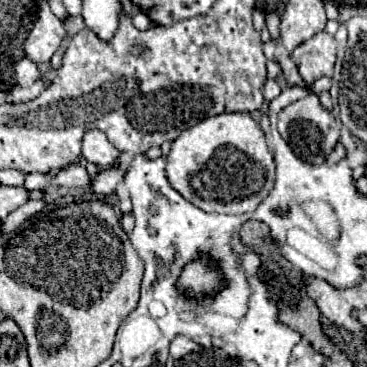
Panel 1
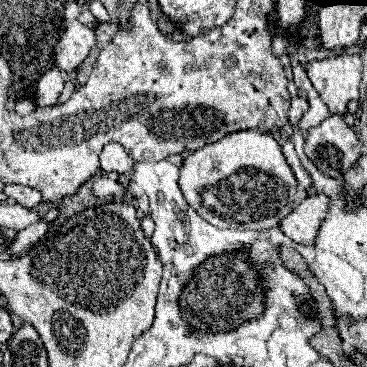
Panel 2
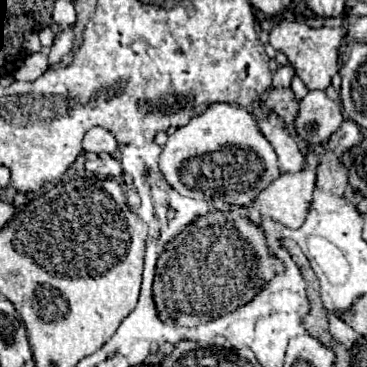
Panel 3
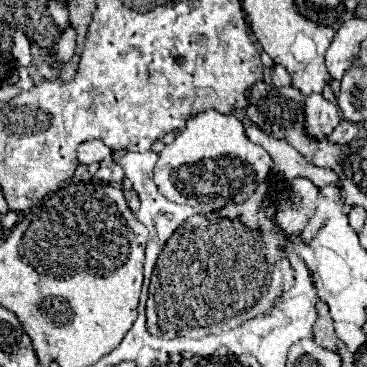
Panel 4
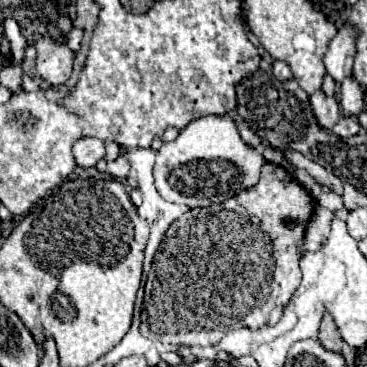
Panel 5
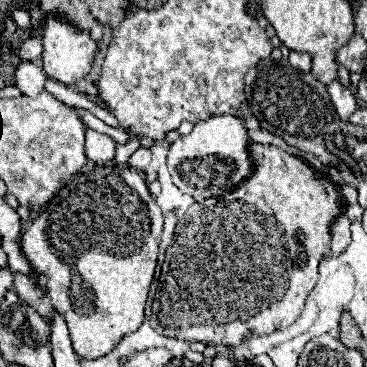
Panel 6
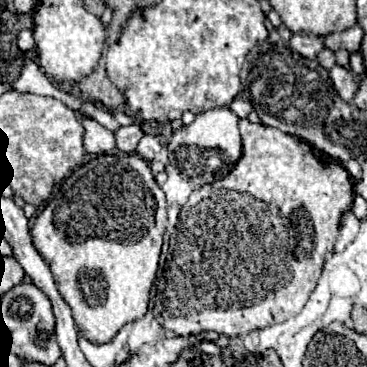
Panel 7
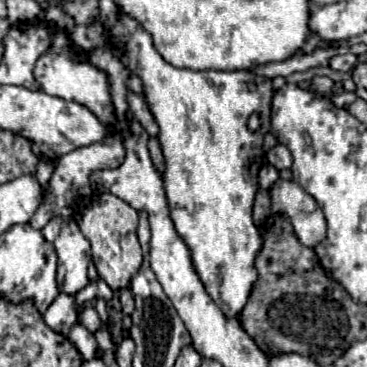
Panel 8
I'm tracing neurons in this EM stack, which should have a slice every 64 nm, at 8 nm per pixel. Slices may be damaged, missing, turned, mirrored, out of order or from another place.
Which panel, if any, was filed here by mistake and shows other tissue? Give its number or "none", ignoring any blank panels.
8

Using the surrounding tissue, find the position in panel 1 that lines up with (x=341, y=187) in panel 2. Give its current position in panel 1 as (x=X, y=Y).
(x=319, y=167)

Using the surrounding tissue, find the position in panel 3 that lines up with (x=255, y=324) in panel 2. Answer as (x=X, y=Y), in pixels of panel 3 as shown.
(x=237, y=302)

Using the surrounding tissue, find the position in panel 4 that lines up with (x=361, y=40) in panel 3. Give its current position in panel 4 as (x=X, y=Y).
(x=355, y=43)

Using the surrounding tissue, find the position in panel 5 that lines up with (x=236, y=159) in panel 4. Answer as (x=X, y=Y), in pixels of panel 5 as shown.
(x=236, y=159)

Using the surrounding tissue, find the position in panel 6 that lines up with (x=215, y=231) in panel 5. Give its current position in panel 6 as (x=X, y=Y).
(x=230, y=226)

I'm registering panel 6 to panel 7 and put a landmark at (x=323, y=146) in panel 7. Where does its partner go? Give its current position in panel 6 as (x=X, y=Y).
(x=320, y=159)

